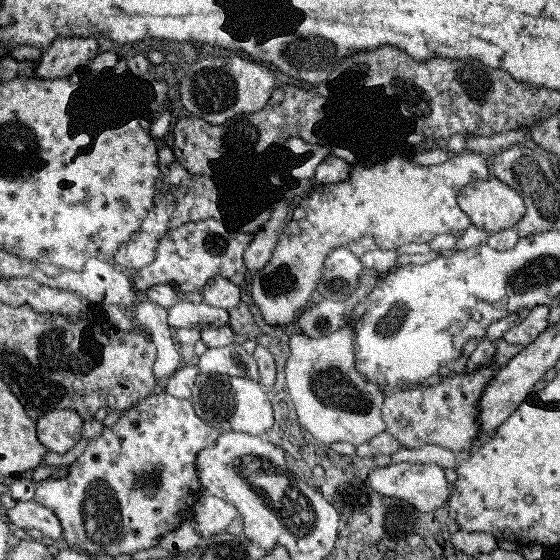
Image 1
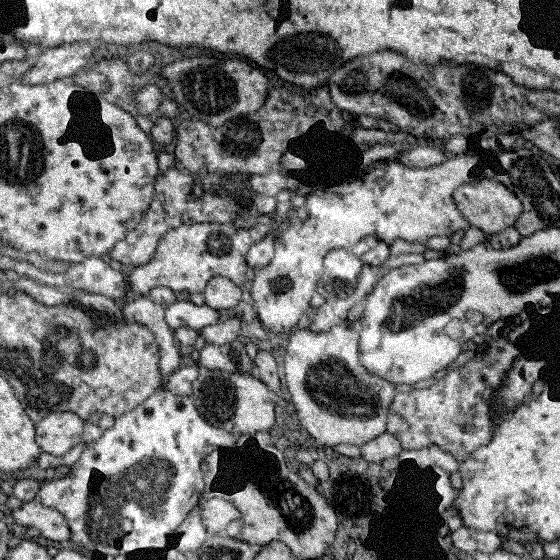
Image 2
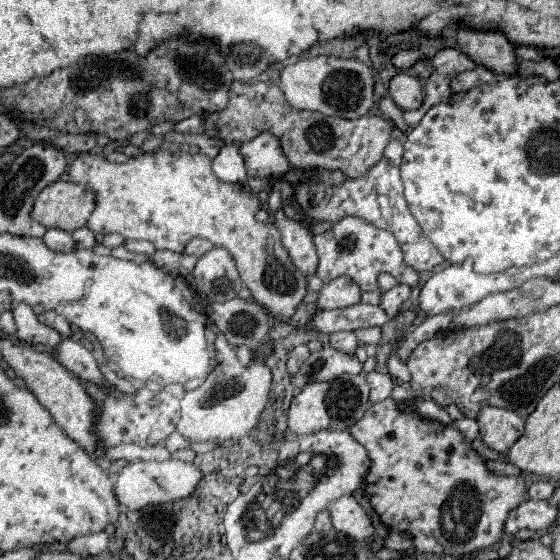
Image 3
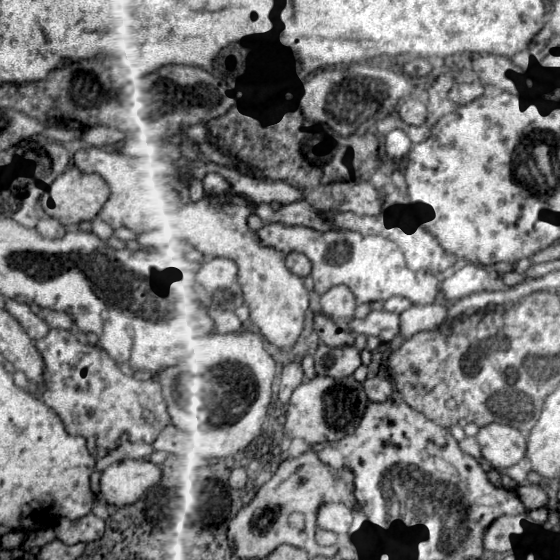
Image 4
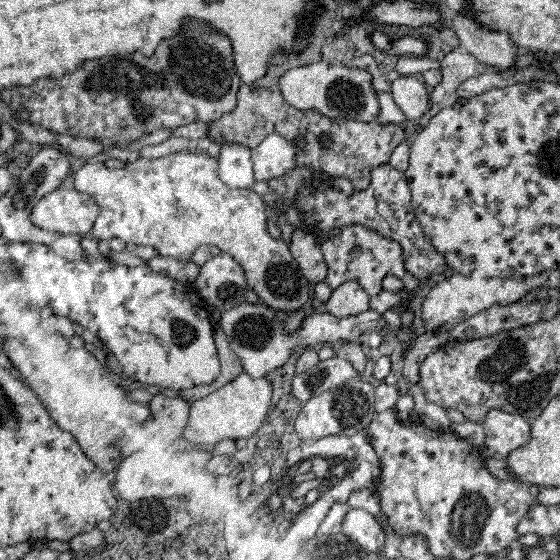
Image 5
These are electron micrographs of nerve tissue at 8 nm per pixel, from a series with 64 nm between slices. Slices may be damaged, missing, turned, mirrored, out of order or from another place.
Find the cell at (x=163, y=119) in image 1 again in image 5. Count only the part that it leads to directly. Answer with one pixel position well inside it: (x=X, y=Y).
(x=389, y=114)

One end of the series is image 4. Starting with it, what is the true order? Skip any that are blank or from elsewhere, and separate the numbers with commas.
4, 2, 1, 3, 5

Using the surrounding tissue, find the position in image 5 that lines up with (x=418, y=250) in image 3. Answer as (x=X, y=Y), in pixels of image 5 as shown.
(x=424, y=256)

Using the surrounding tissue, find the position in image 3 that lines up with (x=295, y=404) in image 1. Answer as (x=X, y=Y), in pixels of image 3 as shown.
(x=264, y=404)

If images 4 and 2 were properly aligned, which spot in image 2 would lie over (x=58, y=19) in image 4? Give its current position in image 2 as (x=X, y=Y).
(x=500, y=28)

